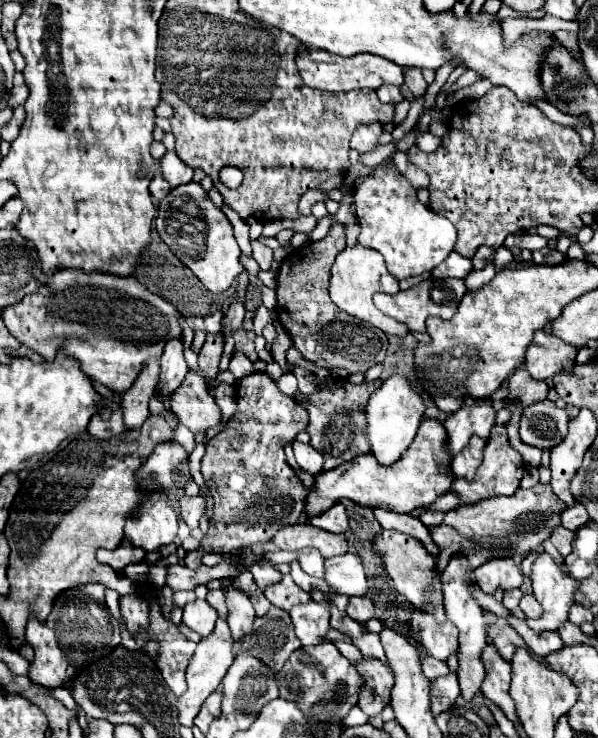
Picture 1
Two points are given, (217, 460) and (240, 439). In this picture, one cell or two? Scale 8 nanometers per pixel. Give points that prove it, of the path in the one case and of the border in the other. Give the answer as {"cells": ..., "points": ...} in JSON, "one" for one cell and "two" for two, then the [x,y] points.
{"cells":"one","points":[[224,442]]}

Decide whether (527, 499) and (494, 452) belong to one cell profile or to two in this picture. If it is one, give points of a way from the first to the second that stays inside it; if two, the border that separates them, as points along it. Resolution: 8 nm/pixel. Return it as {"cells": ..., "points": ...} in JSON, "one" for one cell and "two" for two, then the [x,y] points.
{"cells":"two","points":[[459,505],[472,505],[501,495],[511,496],[520,487]]}

